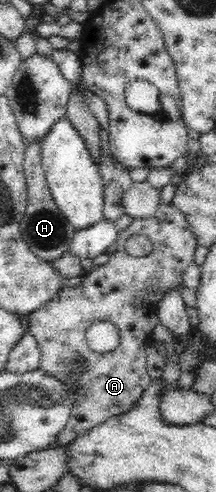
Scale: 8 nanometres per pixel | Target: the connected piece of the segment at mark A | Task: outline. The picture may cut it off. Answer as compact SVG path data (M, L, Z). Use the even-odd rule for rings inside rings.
M173 202L161 204L155 216L147 218L132 218L131 223L119 232L117 238L117 253L110 256L109 262L103 266L94 266L82 277L82 283L75 287L65 287L49 304L31 312L25 317L27 330L39 341L41 358L39 367L45 371L71 383L71 387L79 387L84 398L78 406L71 410L71 416L63 432L57 436L57 442L50 446L69 445L77 440L81 434L89 432L91 428L107 422L113 416L124 414L130 405L143 398L144 390L151 382L147 370L147 350L151 331L159 322L158 304L162 294L169 285L182 284L183 274L187 266L194 264L195 248L198 240L191 230L191 225L185 213L179 210ZM135 234L143 234L151 242L151 252L145 256L135 257L127 252L125 242ZM99 321L111 321L118 328L120 341L111 352L93 352L86 343L85 331L90 324Z

